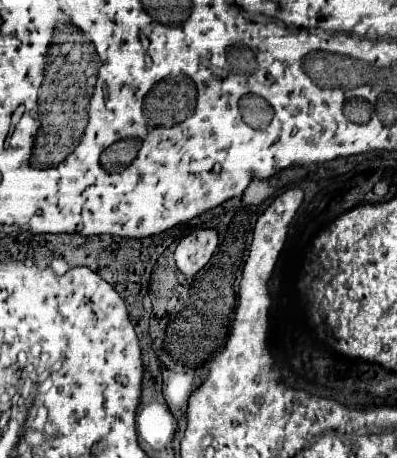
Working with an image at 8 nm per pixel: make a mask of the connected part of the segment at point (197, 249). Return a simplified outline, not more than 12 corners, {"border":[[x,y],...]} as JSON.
{"border":[[201,229],[183,237],[175,261],[193,277],[217,249],[217,231]]}

